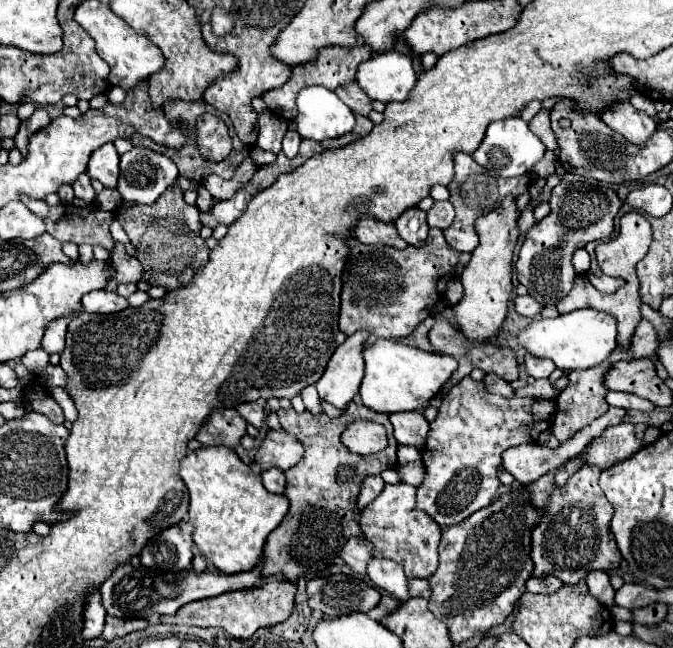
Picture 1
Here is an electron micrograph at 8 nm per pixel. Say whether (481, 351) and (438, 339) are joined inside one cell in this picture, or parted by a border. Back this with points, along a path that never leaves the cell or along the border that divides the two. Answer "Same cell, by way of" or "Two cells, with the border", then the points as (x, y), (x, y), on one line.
Same cell, by way of (459, 349)

